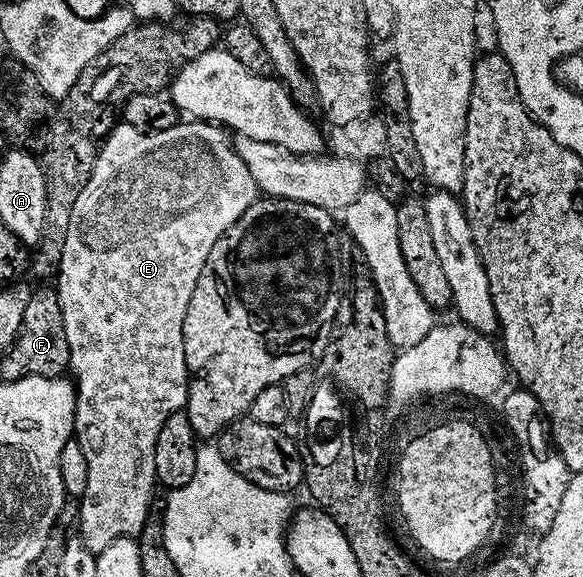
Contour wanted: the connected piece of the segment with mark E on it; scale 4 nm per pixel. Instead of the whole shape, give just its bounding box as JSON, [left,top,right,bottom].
[55,118,259,554]

